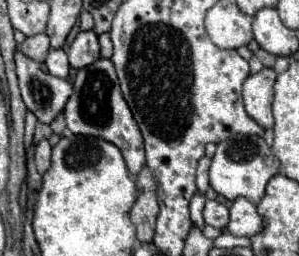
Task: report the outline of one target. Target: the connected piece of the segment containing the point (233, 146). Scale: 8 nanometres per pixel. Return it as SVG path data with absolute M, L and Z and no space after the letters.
M233 136L217 144L217 152L209 168L209 184L227 200L237 200L243 196L249 202L257 204L265 194L267 182L275 174L279 174L279 160L271 154L271 148L261 136Z

